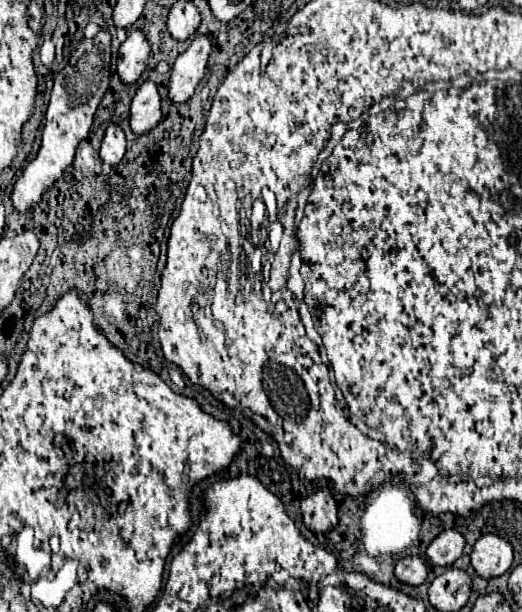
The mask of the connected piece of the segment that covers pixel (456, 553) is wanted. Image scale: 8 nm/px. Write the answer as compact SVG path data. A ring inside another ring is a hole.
M444 530L440 536L436 536L428 550L426 556L434 566L452 566L464 550L464 536L458 530Z

